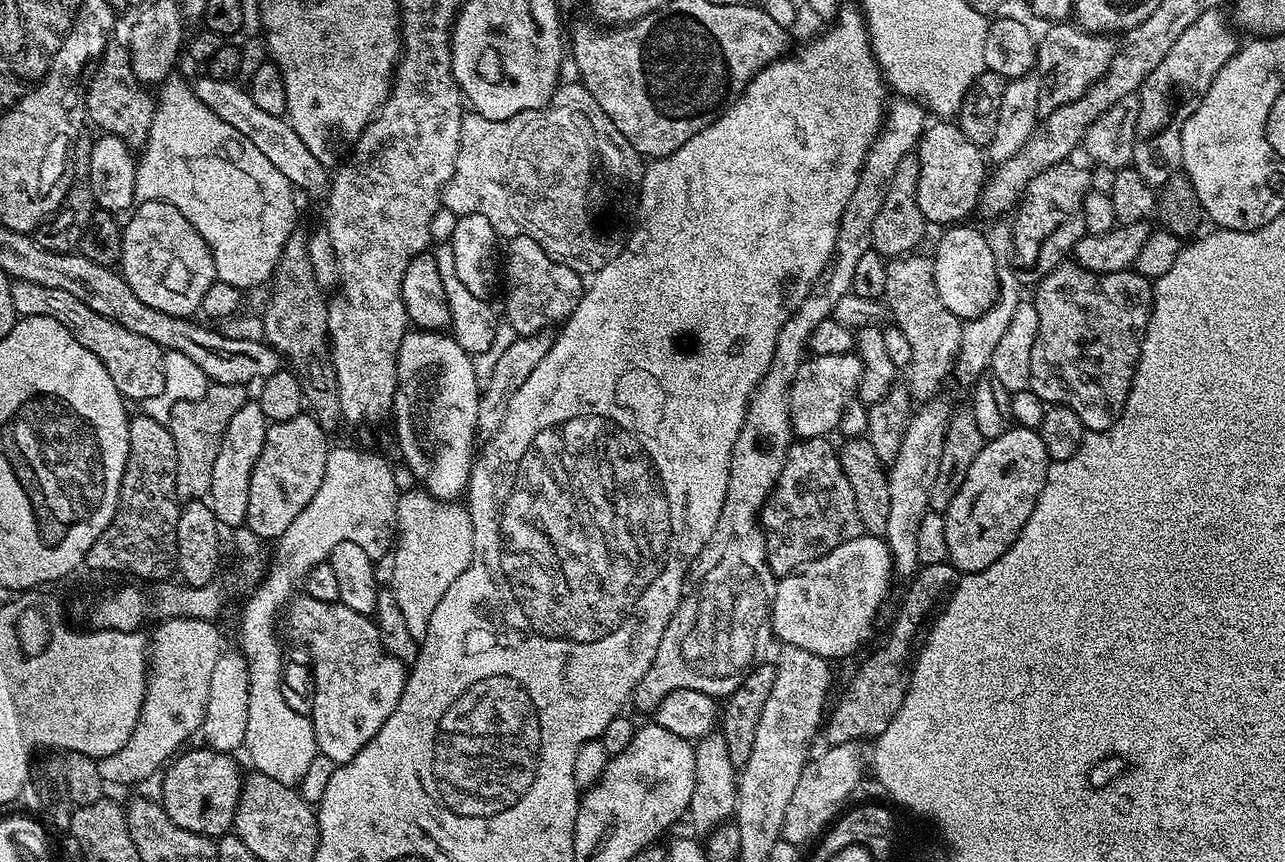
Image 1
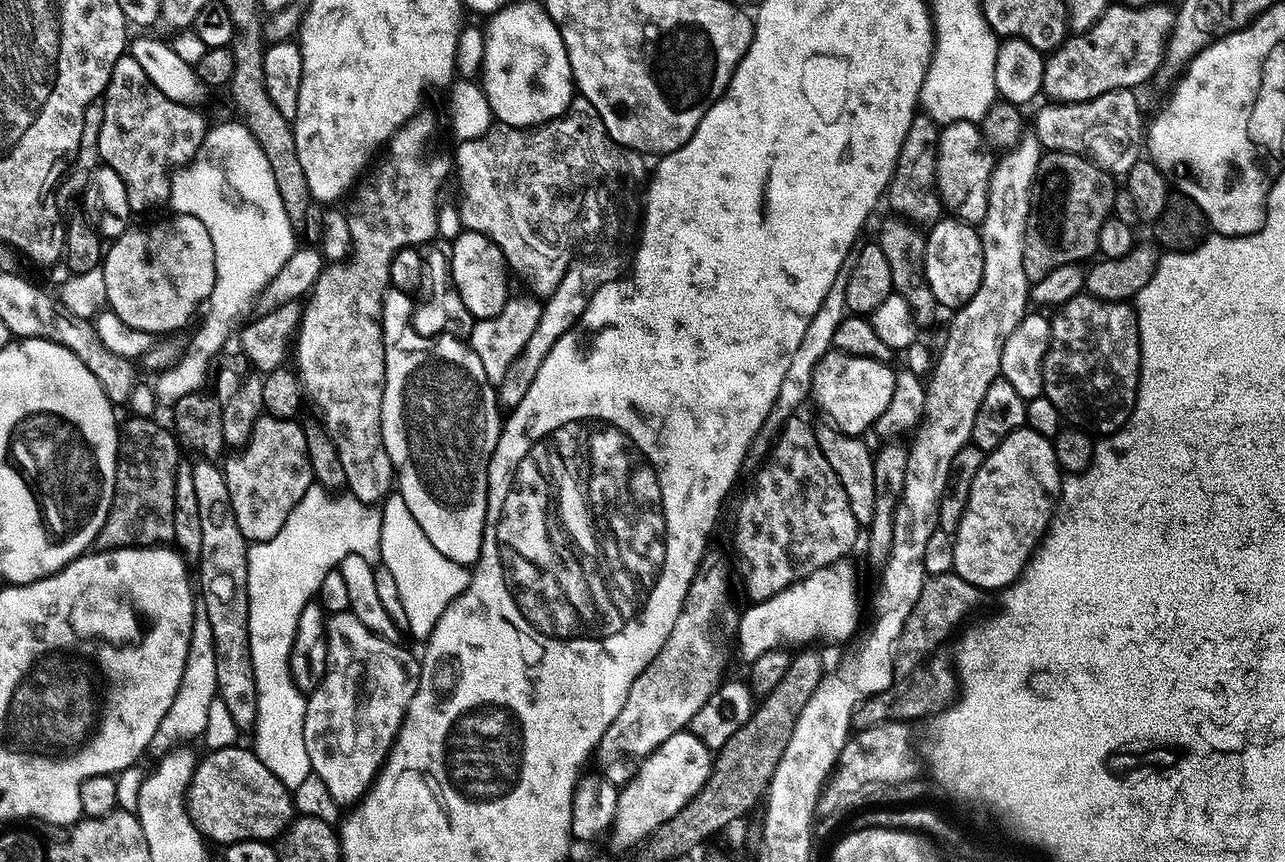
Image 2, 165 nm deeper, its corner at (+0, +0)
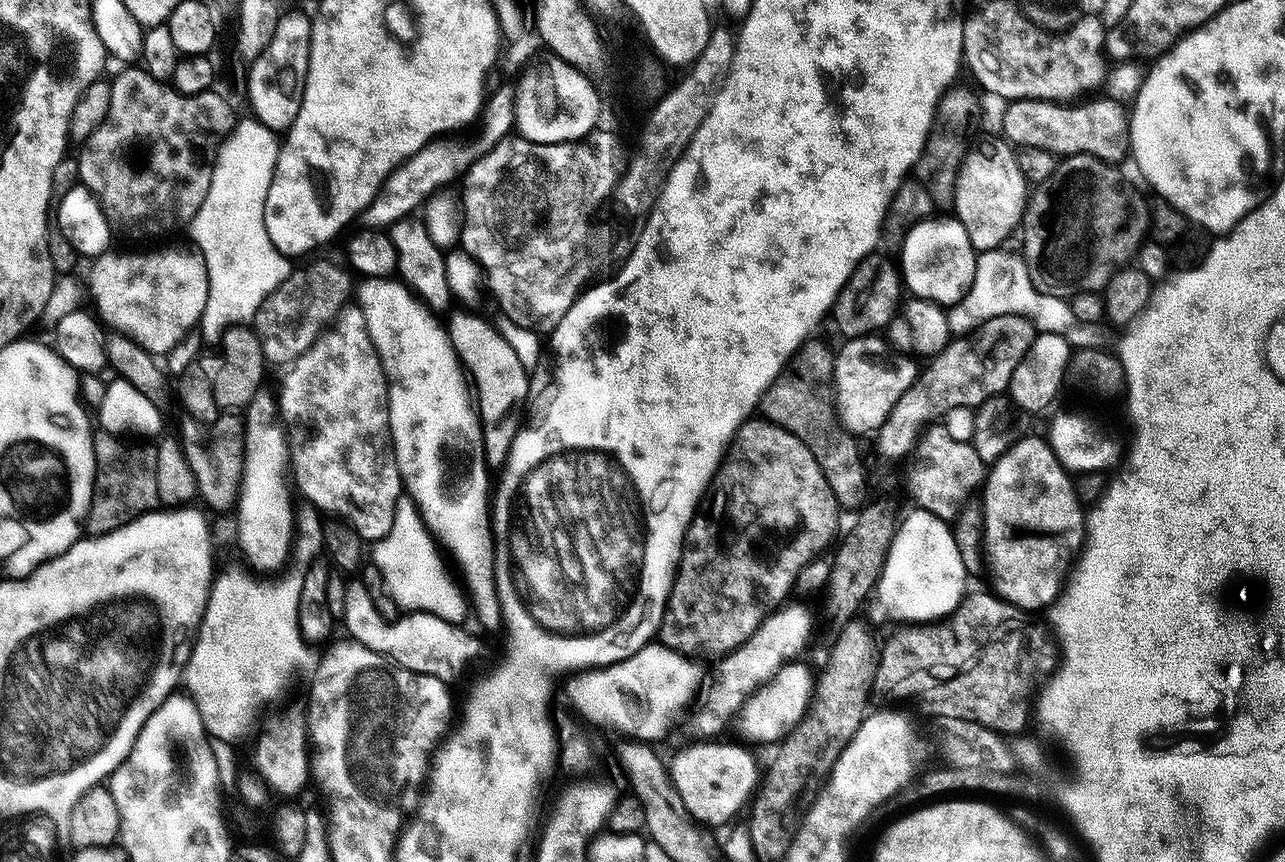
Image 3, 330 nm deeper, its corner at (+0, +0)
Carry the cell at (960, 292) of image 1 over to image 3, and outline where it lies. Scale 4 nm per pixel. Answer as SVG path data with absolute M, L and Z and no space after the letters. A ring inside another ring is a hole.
M955 218L920 220L909 230L904 243L898 249L898 271L902 284L913 297L932 300L941 306L956 304L970 290L974 282L976 257L975 246L970 242L962 222Z

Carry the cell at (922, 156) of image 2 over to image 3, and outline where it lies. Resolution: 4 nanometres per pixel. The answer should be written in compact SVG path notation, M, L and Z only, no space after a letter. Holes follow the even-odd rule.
M953 86L940 95L936 103L936 113L928 131L922 154L916 160L914 169L915 179L928 191L932 199L933 209L951 209L954 202L954 182L960 169L960 162L970 147L968 140L968 127L972 119L980 112L980 100L964 88Z

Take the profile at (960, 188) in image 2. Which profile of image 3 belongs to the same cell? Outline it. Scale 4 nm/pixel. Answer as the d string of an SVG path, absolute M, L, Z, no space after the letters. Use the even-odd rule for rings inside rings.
M1003 138L980 140L971 145L960 162L954 182L951 211L962 222L977 253L994 251L1012 231L1021 227L1024 205L1028 203L1030 185L1018 170L1017 149Z

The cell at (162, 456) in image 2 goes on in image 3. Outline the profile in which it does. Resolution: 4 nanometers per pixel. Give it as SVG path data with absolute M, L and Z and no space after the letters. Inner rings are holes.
M103 430L93 435L92 445L96 458L96 489L92 492L92 509L88 512L86 532L88 536L105 536L153 511L160 504L156 449L151 443L129 442Z

